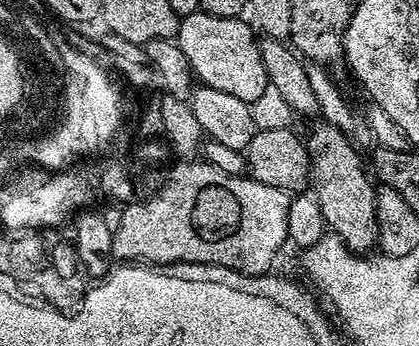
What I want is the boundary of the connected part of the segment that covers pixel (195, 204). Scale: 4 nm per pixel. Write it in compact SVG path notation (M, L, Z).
M183 158L178 161L179 165L172 167L168 174L169 183L167 188L163 188L163 192L159 192L159 196L155 196L153 200L136 199L134 202L126 205L119 213L119 224L113 229L113 250L112 257L119 262L146 262L151 266L166 266L173 263L205 263L216 264L217 266L225 266L229 270L237 270L246 276L262 276L272 271L271 263L275 260L275 255L279 252L282 244L288 243L287 238L287 212L284 208L279 208L279 204L291 204L291 196L282 192L280 188L273 186L265 186L265 182L257 182L251 179L250 175L234 176L231 172L226 172L223 168L218 168L215 164L206 164L200 158Z

